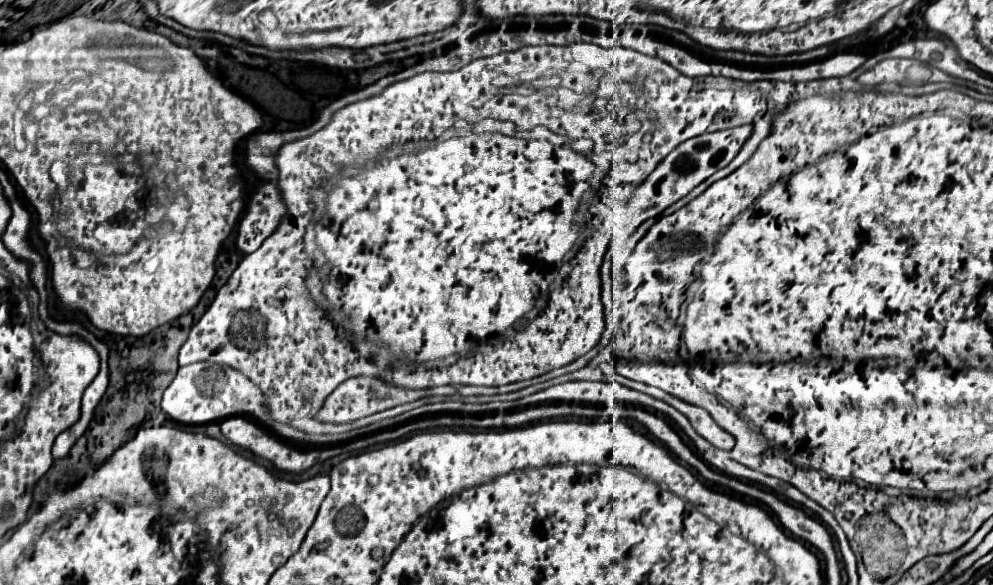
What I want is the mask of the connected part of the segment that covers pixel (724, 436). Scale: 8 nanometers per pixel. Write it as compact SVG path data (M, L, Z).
M625 378L625 386L653 396L653 398L659 398L659 400L667 402L669 406L673 406L675 410L679 410L681 414L685 414L685 416L689 418L691 426L697 430L697 434L701 434L701 436L703 436L709 444L713 444L715 448L731 450L731 448L735 446L733 436L731 436L729 432L725 432L725 430L711 418L711 414L709 414L707 410L703 410L703 408L699 408L699 406L693 406L693 404L687 404L687 402L683 402L683 400L679 400L679 398L675 398L675 396L671 396L671 394L667 394L667 392L663 392L663 390L657 387L649 386L628 378Z

